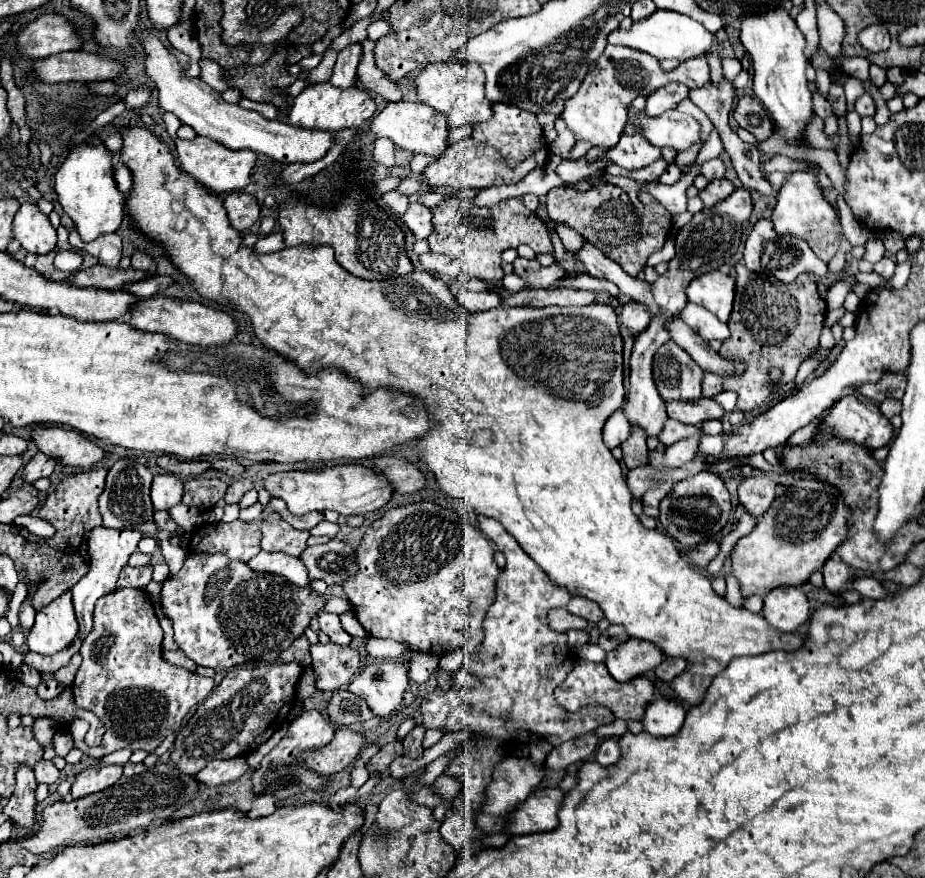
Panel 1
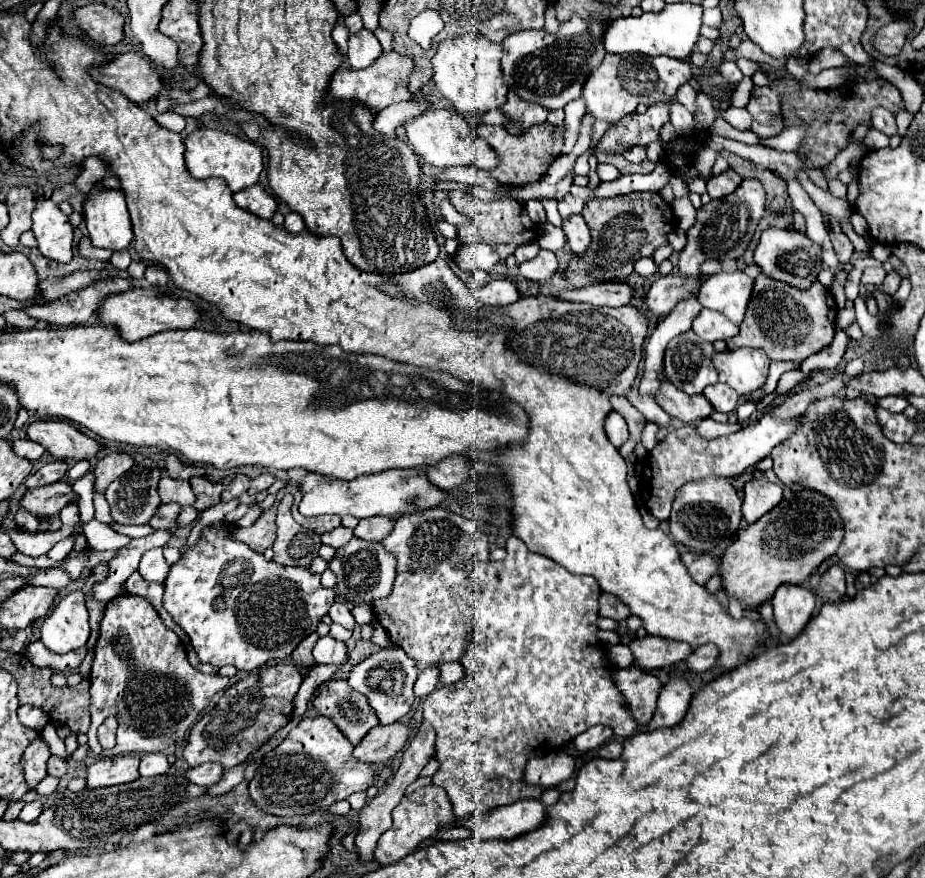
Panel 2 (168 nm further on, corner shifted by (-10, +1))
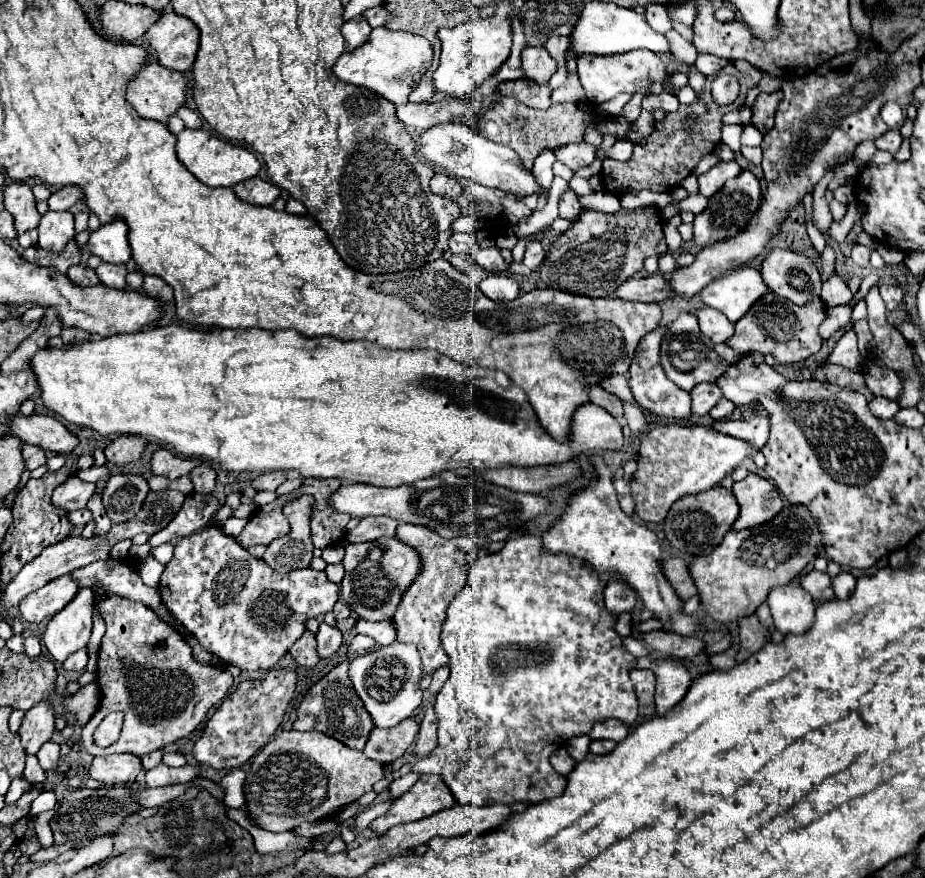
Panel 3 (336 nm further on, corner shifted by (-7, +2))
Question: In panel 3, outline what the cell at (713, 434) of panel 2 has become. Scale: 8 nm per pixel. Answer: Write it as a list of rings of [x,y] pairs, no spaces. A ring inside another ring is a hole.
[[[754,416],[750,420],[728,420],[728,422],[714,422],[714,428],[722,434],[742,438],[750,442],[756,450],[762,450],[768,440],[768,418],[766,416]]]

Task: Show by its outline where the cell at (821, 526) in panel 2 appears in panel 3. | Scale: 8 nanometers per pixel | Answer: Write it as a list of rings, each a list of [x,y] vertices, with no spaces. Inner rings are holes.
[[[788,504],[774,520],[762,526],[742,532],[730,530],[712,554],[696,556],[690,562],[690,576],[694,576],[694,584],[698,584],[704,612],[720,624],[730,624],[754,614],[772,588],[788,584],[804,570],[816,556],[818,546],[822,546],[822,534],[806,506]]]

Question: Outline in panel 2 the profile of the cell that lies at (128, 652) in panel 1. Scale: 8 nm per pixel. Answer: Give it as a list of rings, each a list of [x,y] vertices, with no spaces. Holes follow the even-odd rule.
[[[119,595],[107,603],[105,615],[99,629],[99,639],[95,645],[95,661],[91,667],[91,727],[87,731],[89,747],[101,757],[117,757],[125,753],[157,753],[167,749],[185,737],[187,729],[197,721],[199,713],[209,705],[215,693],[223,691],[229,685],[227,677],[221,675],[205,675],[193,669],[187,661],[185,649],[181,647],[179,637],[165,627],[159,613],[145,601],[135,595]],[[115,717],[119,721],[117,727],[117,745],[109,751],[103,751],[97,741],[97,727],[103,719]]]

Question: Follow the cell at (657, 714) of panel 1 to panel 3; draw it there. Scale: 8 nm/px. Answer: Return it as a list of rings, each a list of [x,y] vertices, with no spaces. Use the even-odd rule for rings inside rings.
[[[654,658],[652,672],[656,674],[656,710],[658,714],[664,714],[686,696],[692,678],[688,670],[682,664],[674,662],[672,658]]]

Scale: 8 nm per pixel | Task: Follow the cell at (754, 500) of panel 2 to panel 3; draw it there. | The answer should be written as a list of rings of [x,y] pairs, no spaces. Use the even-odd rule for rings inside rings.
[[[748,474],[744,480],[734,482],[732,494],[740,506],[734,530],[746,530],[764,524],[782,510],[782,500],[778,490],[758,474]]]

